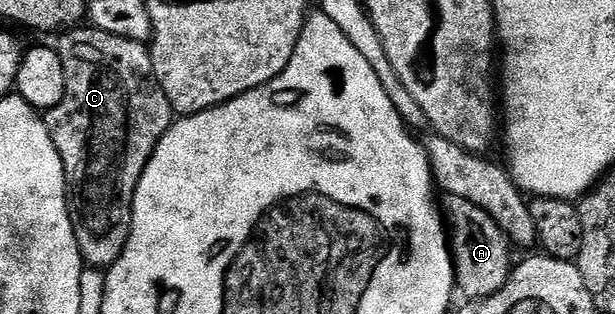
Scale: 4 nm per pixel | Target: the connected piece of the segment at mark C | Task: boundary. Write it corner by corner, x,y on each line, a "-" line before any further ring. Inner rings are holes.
90,25
68,30
58,39
61,65
65,65
65,97
61,105
46,111
45,122
65,169
67,206
71,209
71,224
83,262
87,267
106,269
121,257
129,241
137,185
161,137
171,127
173,112
169,97
165,97
153,73
150,50
144,44
113,37
113,33
97,31

